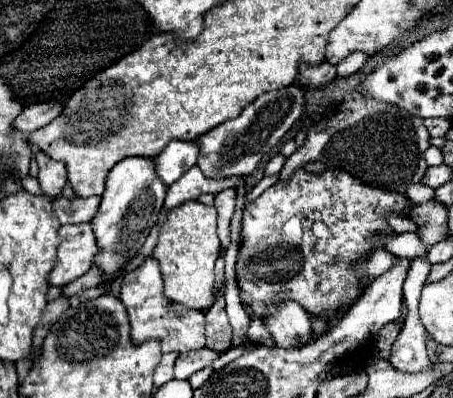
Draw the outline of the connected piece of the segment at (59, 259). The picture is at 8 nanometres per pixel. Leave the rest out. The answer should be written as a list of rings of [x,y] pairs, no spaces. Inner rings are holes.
[[[88,223],[60,225],[60,245],[56,255],[56,269],[48,275],[50,287],[62,287],[90,269],[92,257],[98,253],[94,231]]]

